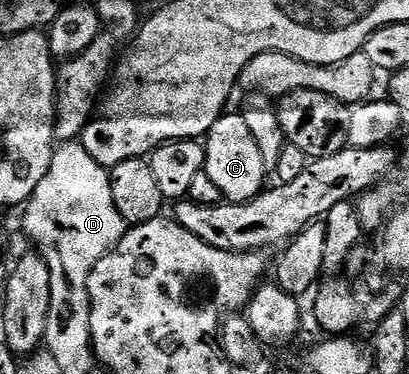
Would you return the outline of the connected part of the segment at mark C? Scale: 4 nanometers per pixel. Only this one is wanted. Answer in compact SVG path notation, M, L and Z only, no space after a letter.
M224 112L217 124L205 136L204 171L221 188L224 199L228 202L248 202L257 195L263 193L267 174L269 178L269 167L265 160L261 160L261 148L257 148L257 140L249 133L249 124L245 124L242 113Z

